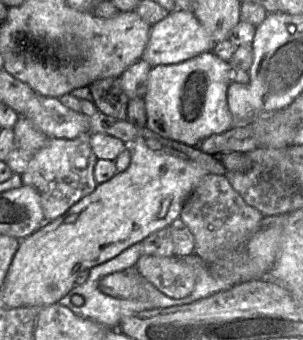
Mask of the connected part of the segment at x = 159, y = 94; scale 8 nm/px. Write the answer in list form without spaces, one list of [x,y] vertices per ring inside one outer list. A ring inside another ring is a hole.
[[[213,51],[201,53],[176,64],[154,66],[150,70],[147,91],[143,97],[147,107],[145,128],[159,137],[187,146],[193,146],[204,136],[225,132],[234,127],[227,101],[228,88],[234,82],[247,83],[248,80],[249,71],[233,68]]]

